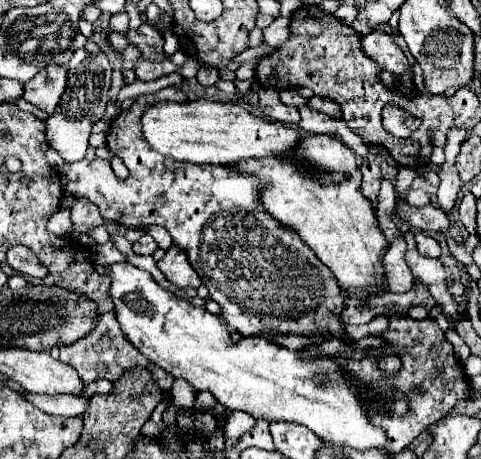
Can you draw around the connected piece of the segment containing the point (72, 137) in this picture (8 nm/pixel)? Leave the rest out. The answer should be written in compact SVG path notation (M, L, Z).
M89 41L85 47L77 49L69 61L69 77L65 93L61 95L61 103L57 109L47 117L47 143L53 147L65 163L75 163L85 157L89 135L93 123L97 123L107 107L109 101L109 87L111 87L111 63L107 55L97 47L97 43Z

